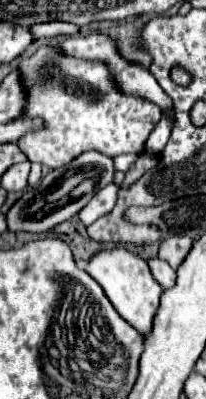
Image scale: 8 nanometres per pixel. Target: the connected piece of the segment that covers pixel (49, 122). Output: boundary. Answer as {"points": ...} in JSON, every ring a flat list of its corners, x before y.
{"points":[[39,46,33,56,19,62,17,72,27,96,27,106,19,118,43,120,41,130,27,132,17,140,17,146,31,162,49,166,51,170,67,166,89,150,105,156,135,154,143,148,149,132,161,118,155,102,137,94,125,94,105,62,67,56,59,46]]}

